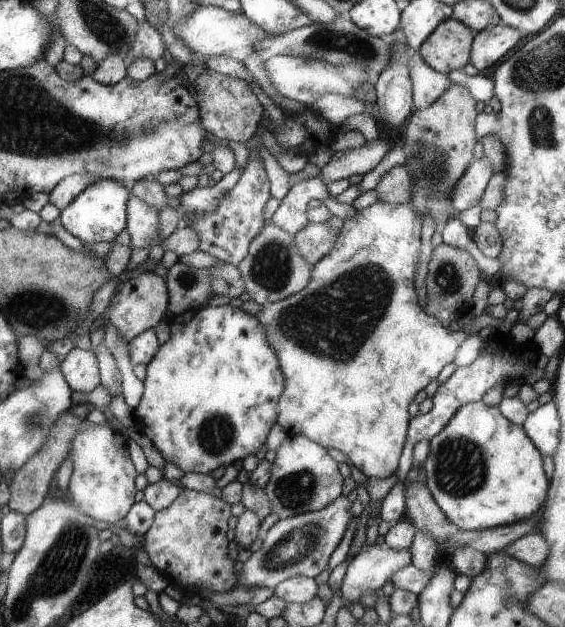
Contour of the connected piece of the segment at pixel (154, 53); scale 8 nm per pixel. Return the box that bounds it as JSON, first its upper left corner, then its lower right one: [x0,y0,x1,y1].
[126,18,166,65]

